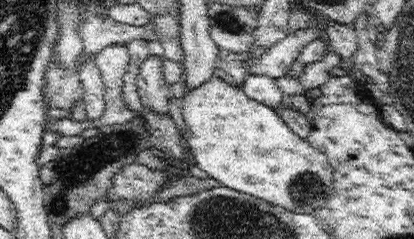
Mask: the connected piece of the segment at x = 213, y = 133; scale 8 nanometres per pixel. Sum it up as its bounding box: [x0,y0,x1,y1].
[180,75,334,215]

